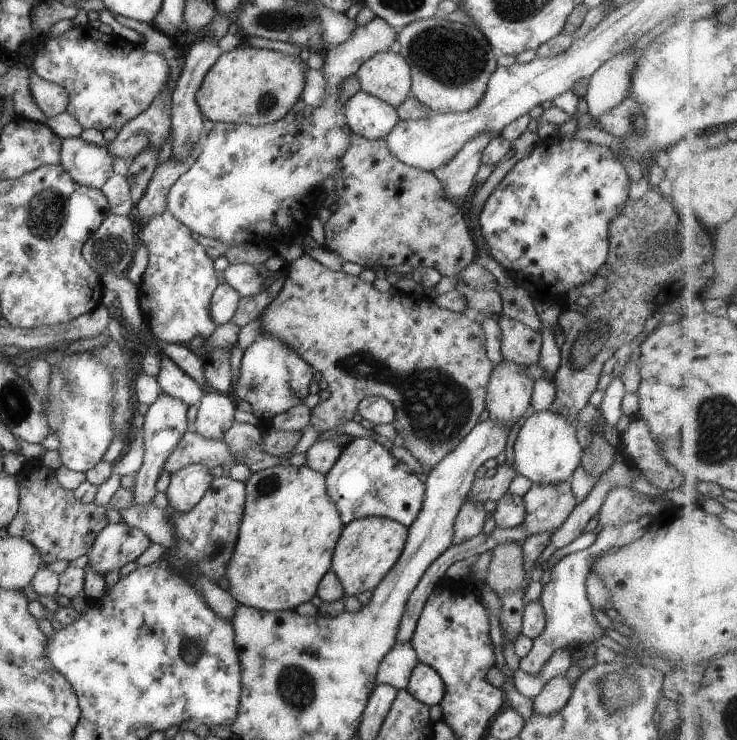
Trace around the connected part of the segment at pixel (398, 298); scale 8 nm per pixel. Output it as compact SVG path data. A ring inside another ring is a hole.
M306 253L294 262L285 265L284 277L284 282L277 294L257 316L260 325L256 338L259 338L261 334L271 334L273 338L281 340L289 350L297 352L314 371L320 372L321 378L327 383L330 395L326 401L319 401L311 408L309 424L313 424L320 431L335 429L355 416L357 404L362 398L365 398L365 396L381 396L394 406L395 414L391 424L397 436L403 440L403 448L409 451L417 462L427 465L431 470L478 423L479 414L485 408L488 378L493 369L493 364L491 364L491 360L487 358L487 352L485 352L486 337L481 323L469 320L464 312L460 313L437 306L433 299L429 298L429 296L423 296L422 292L407 293L394 286L390 286L386 292L379 292L370 282L362 281L357 276L348 275L343 273L343 271L329 270L329 268L311 259Z

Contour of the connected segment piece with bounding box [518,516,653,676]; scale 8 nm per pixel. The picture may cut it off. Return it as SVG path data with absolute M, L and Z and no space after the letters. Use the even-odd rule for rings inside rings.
M641 516L641 518L637 518L633 522L623 524L623 526L602 526L590 546L565 555L551 567L551 578L549 578L549 582L542 586L541 594L538 597L545 617L543 632L532 640L531 649L518 660L518 668L530 676L537 676L543 669L543 664L557 648L564 648L569 642L588 644L597 641L600 636L603 637L605 630L597 624L597 620L595 620L589 602L585 597L584 583L591 563L602 554L605 554L609 548L622 547L633 540L637 540L639 536L643 536L652 519L652 516Z

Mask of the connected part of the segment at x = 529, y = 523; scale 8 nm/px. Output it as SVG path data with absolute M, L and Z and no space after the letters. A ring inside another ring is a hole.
M571 476L559 484L533 484L522 495L525 514L523 524L527 534L551 532L559 528L567 514L575 506L575 497L571 491Z

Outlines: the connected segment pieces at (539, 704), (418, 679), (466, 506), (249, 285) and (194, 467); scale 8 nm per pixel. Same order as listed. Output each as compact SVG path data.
M562 674L551 677L532 698L532 708L537 714L555 714L571 694L572 686Z
M419 662L409 674L406 689L415 700L428 707L439 704L444 692L443 681L435 670Z
M465 502L461 504L453 523L451 544L461 544L467 538L479 534L485 520L483 502Z
M228 264L221 271L223 282L235 289L239 296L249 296L263 292L263 278L259 276L256 267L248 264Z
M189 464L170 473L166 488L167 504L177 512L191 510L211 484L209 468L203 464Z

